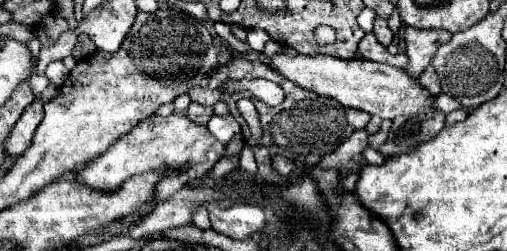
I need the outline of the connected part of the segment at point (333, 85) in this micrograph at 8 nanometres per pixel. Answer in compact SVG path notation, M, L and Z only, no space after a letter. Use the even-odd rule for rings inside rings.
M284 52L272 54L268 66L294 82L300 88L312 90L320 96L328 96L338 100L346 108L364 110L370 116L380 116L394 120L396 116L412 116L412 114L432 114L432 96L420 90L418 80L410 78L402 68L394 68L388 64L378 64L362 58L340 60L334 56L318 54L318 56L288 56Z

